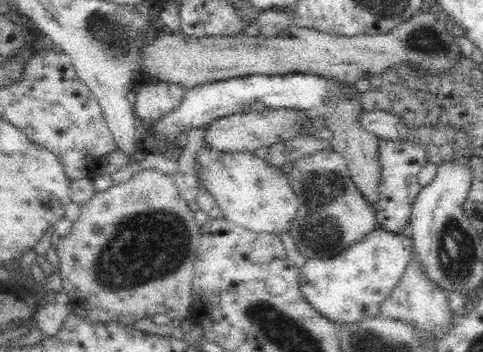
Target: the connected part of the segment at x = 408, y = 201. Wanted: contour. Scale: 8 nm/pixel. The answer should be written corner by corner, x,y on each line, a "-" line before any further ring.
410,139
378,140
379,160
383,166
381,181
378,185
379,199
376,201
376,220
379,227
388,232
401,232
409,228
411,207
415,203
422,185
419,185
418,174
429,163
429,155
424,145

